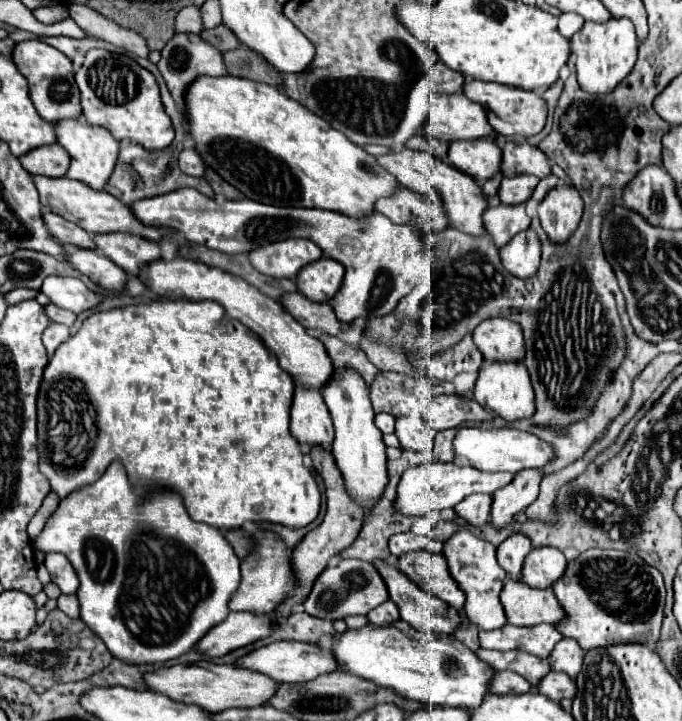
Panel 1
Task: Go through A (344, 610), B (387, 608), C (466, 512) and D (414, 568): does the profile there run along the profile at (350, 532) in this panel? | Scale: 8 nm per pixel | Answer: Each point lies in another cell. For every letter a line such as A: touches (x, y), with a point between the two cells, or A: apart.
A: touches (313, 583)
B: apart
C: apart
D: apart

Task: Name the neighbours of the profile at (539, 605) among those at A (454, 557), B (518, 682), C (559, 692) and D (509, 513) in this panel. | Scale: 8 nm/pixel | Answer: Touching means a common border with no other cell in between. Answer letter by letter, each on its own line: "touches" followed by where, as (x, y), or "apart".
A: touches (501, 602)
B: apart
C: apart
D: apart

